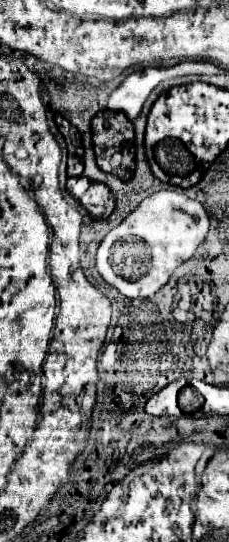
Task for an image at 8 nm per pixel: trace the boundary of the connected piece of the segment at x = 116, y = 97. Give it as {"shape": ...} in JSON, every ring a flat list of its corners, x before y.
{"shape":[[179,63,173,67,149,67,131,73,125,81,111,93,107,109,109,111,123,111,129,121,137,119,141,107,149,93,169,77,183,77,183,75,209,75,213,65,209,63]]}

